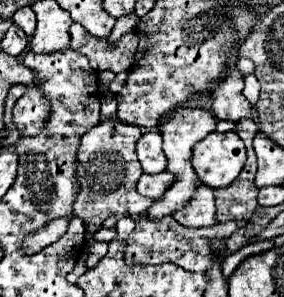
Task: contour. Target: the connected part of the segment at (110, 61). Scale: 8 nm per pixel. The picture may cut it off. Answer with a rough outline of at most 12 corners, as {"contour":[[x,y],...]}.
{"contour":[[69,28],[71,48],[87,56],[93,70],[123,72],[133,64],[137,36],[117,46],[81,28]]}

